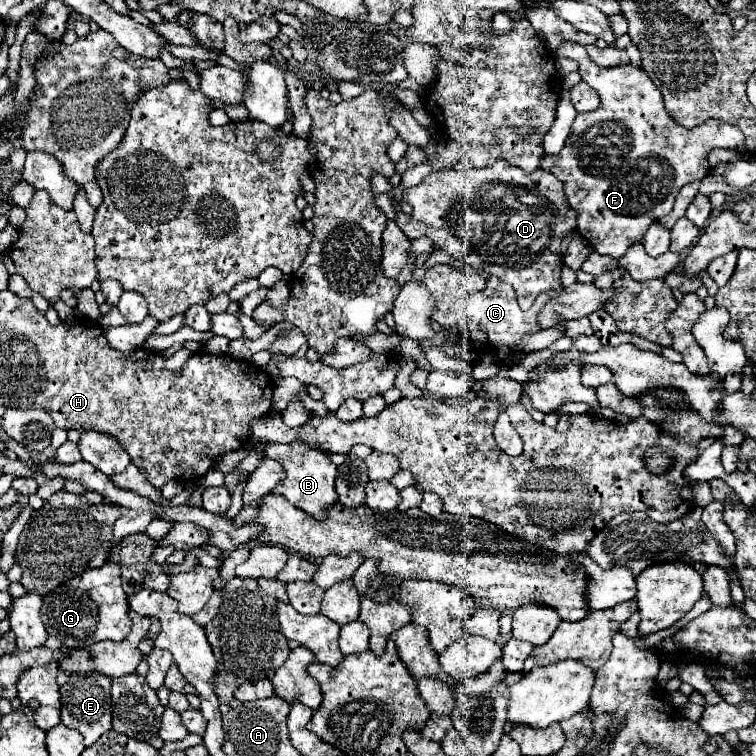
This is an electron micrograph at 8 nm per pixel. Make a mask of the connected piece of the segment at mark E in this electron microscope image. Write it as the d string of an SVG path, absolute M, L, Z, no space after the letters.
M71 673L61 687L61 723L77 729L85 737L85 745L95 743L103 733L111 729L111 681L113 677L93 673Z

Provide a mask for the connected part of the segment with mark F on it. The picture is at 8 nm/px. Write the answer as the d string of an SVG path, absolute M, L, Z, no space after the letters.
M563 41L555 49L555 57L573 57L579 63L581 79L599 93L601 105L595 111L577 115L565 147L557 155L545 155L541 159L541 169L553 173L563 183L567 201L577 213L577 231L589 241L593 251L609 257L623 257L631 245L641 243L649 225L673 209L675 197L683 185L707 175L707 153L715 147L741 149L743 133L721 121L707 121L695 129L677 125L663 105L661 91L643 69L633 65L617 65L609 69L597 67L591 59L587 59L587 51L579 43Z

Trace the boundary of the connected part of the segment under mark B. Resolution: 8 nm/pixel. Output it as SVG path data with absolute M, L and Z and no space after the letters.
M299 441L291 443L291 445L269 443L265 453L267 453L269 459L279 461L287 471L287 477L273 489L273 493L283 495L289 503L303 509L305 513L309 513L317 519L325 519L325 509L331 507L337 501L337 491L335 491L337 467L329 459L329 455L325 451L303 447L303 443L299 443Z

